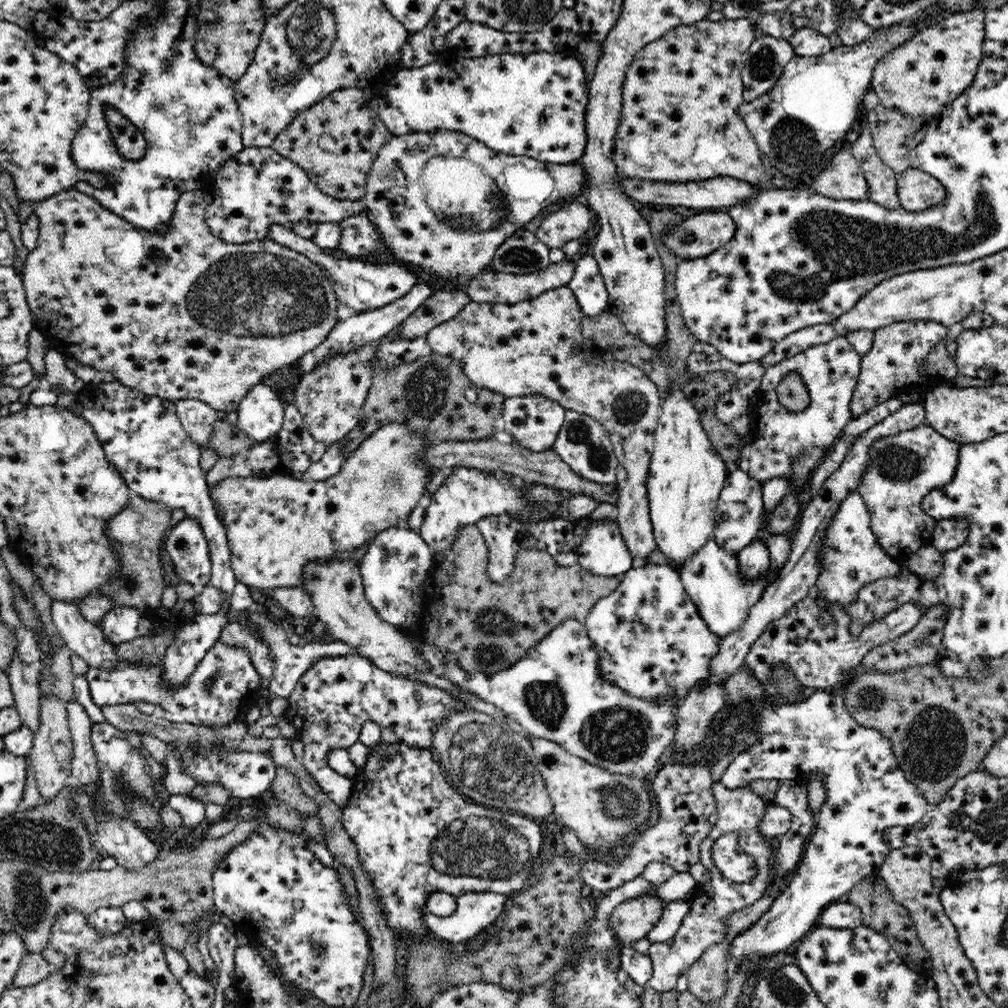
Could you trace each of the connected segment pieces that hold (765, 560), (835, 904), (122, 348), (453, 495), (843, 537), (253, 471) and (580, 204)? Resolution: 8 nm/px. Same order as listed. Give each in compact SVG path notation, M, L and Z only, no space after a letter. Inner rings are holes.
M757 539L745 546L737 556L740 577L744 578L744 581L758 581L769 574L770 554L761 540Z
M846 899L833 901L824 908L817 925L852 930L862 925L861 910Z
M74 187L35 202L33 208L33 213L40 222L38 238L23 264L21 277L28 306L35 318L35 329L45 338L50 348L58 351L65 358L73 357L96 370L110 372L116 381L130 390L169 401L201 400L214 410L222 410L226 413L237 412L240 401L255 384L262 382L263 378L271 372L296 363L299 358L315 350L326 340L330 330L339 321L336 316L338 301L334 284L332 285L328 280L326 272L319 264L272 239L236 244L224 242L210 233L205 220L207 204L204 199L204 189L182 193L176 201L172 220L158 232L135 228L124 218L119 218L110 210L104 209L104 206L100 205L94 197Z
M459 466L454 474L444 479L442 490L434 491L429 496L429 505L425 510L425 517L420 527L419 534L433 553L452 548L460 526L475 525L480 518L487 516L508 515L516 516L522 510L526 497L522 495L520 482L517 478L506 475L496 476L492 472L478 469L468 469Z
M858 491L848 494L840 502L840 508L836 510L824 534L821 553L823 570L814 586L815 597L842 605L854 603L862 586L908 572L904 562L890 558L886 551L878 546L870 524L870 513L862 495Z
M288 403L284 408L283 425L279 433L270 437L266 442L262 441L245 452L235 454L233 457L218 459L215 465L205 473L205 479L209 490L222 482L224 478L255 478L272 477L275 475L286 475L300 479L308 470L310 464L314 464L327 449L327 445L318 442L306 428L302 413L296 409L295 403Z
M584 201L568 202L545 217L535 235L550 248L583 238L591 229L596 215Z

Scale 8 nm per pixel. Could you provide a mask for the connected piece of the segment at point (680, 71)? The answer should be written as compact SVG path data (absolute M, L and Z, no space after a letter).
M749 18L722 19L720 21L699 20L689 25L676 26L666 34L657 38L654 42L648 43L634 54L632 62L628 65L626 76L622 86L622 116L615 137L614 151L612 158L618 173L628 178L639 178L650 182L702 182L716 176L728 176L741 181L749 182L753 186L765 186L771 179L772 174L768 167L764 166L763 156L760 153L756 140L752 137L750 129L739 114L743 100L744 86L742 83L741 70L744 64L744 55L749 46L759 35L759 29Z

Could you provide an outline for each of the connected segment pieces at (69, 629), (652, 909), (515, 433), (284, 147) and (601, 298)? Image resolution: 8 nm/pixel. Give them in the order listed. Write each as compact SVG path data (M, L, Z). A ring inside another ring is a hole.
M52 601L50 613L59 636L72 653L78 654L89 667L107 670L116 668L119 656L114 650L114 645L105 640L99 626L82 617L77 603Z
M653 890L644 896L620 902L613 910L610 920L618 940L622 942L622 948L630 947L632 942L646 937L658 924L664 907Z
M543 394L505 398L501 418L505 422L503 440L517 444L530 452L553 450L554 442L564 424L566 410Z
M336 90L321 102L300 112L280 132L271 148L304 169L324 194L345 201L361 200L365 195L368 173L378 153L393 138L377 114L380 103L379 97L372 98L372 90ZM322 134L334 137L337 145L334 152L322 150L318 145Z
M592 254L578 256L575 263L574 274L567 286L575 294L584 317L598 316L607 308L609 299L599 264Z

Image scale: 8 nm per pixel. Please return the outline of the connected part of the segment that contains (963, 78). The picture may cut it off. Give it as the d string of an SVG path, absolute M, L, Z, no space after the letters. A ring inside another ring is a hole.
M984 10L952 13L882 57L873 69L872 92L880 99L880 105L904 116L937 115L972 86L983 56L984 39Z

